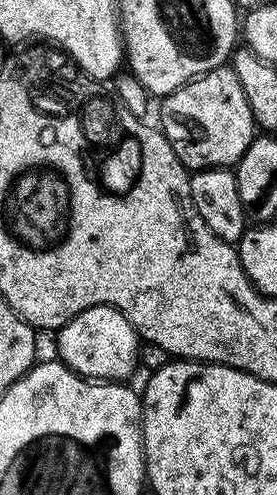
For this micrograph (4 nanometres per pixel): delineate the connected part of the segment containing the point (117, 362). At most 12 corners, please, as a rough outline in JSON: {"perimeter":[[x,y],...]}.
{"perimeter":[[112,307],[61,327],[60,362],[83,378],[125,381],[141,340]]}

